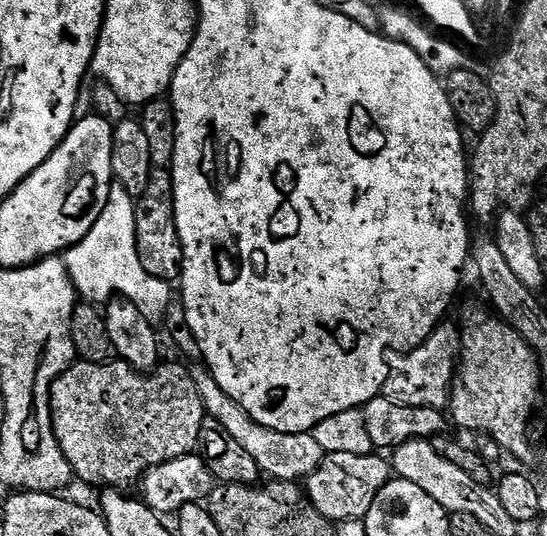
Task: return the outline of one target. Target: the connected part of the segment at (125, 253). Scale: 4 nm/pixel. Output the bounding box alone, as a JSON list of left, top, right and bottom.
[62,194,174,322]

